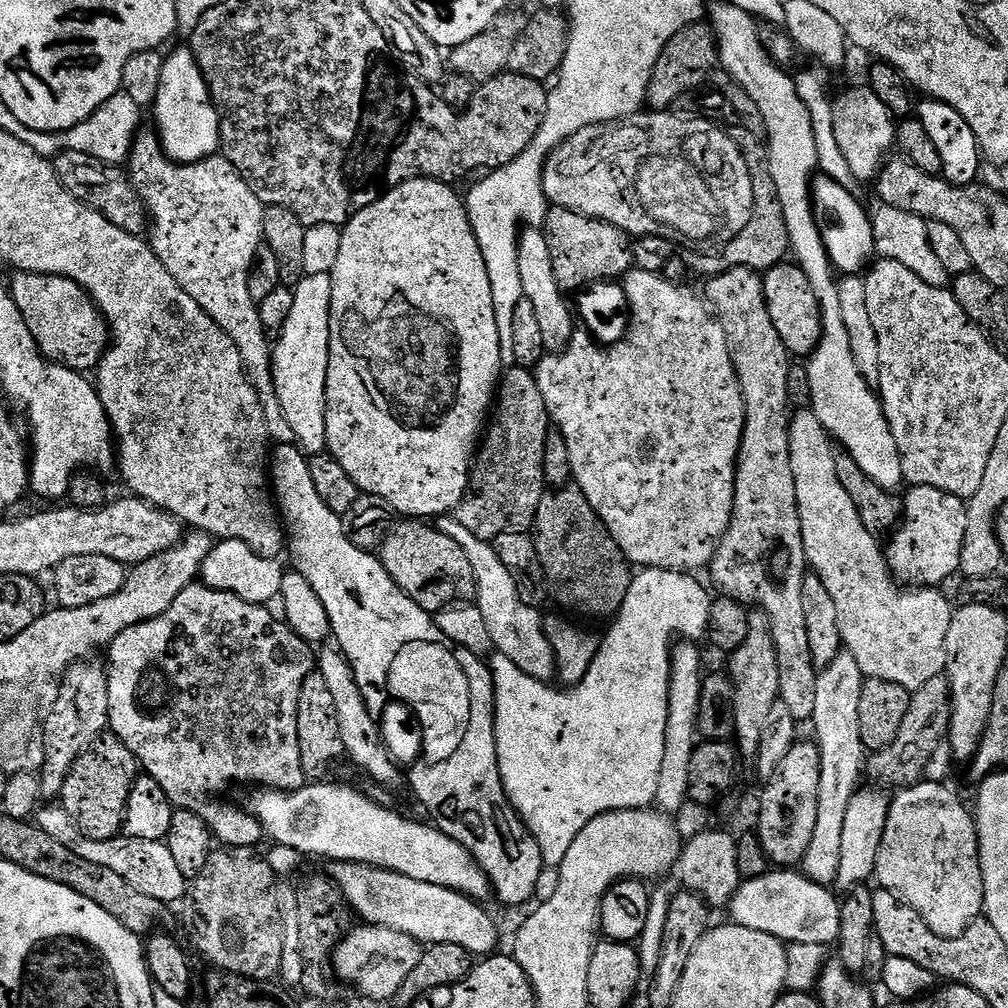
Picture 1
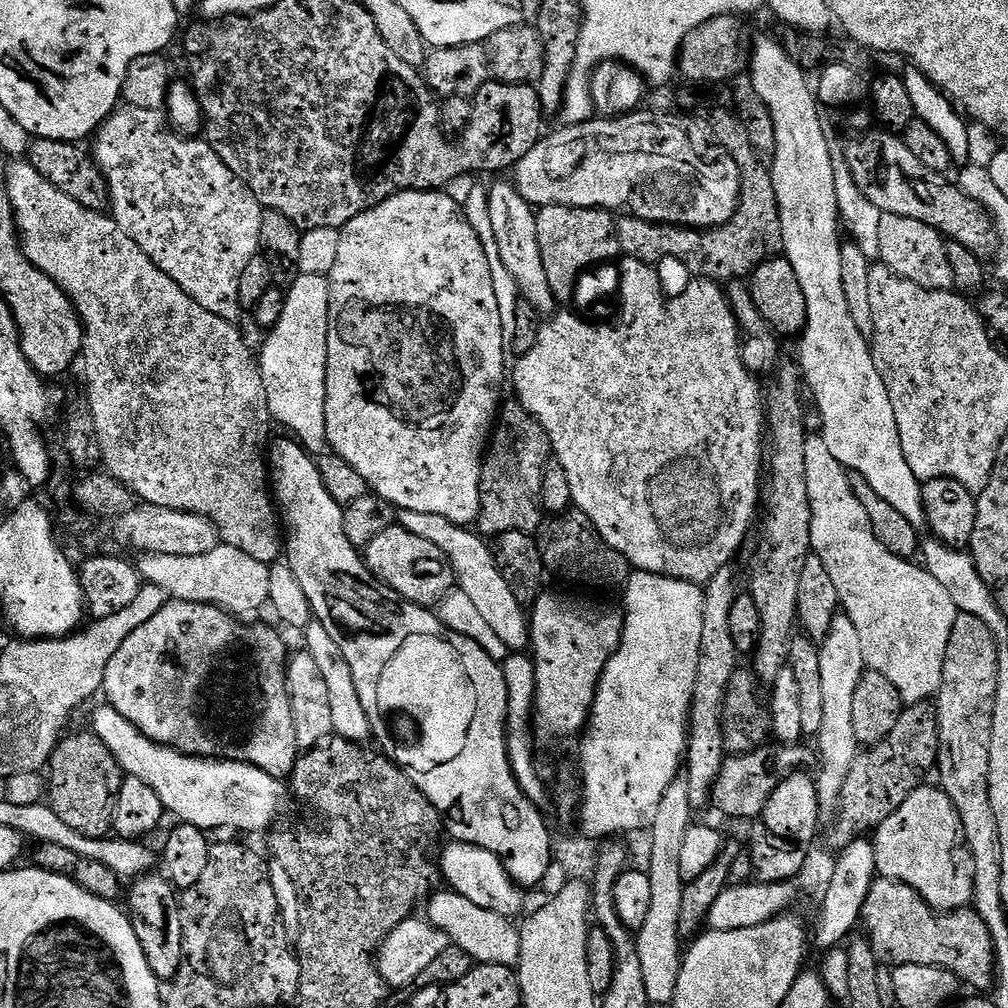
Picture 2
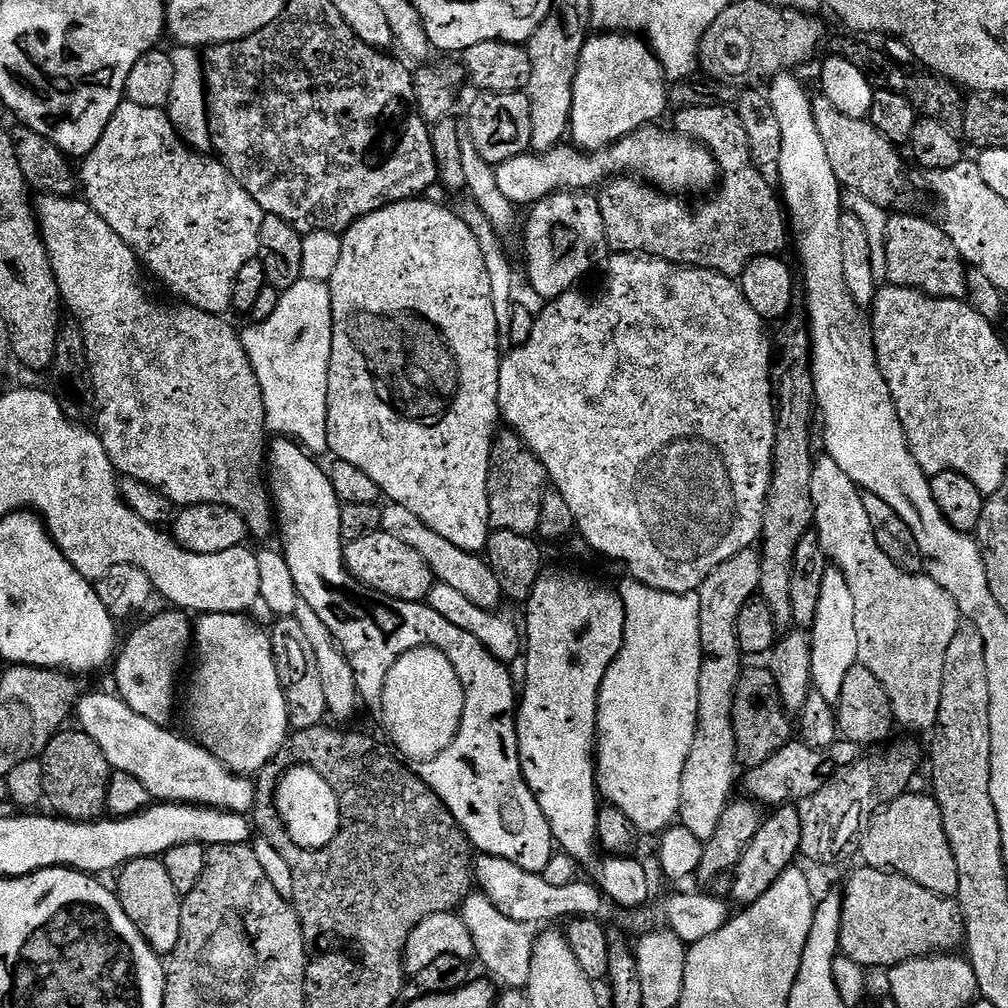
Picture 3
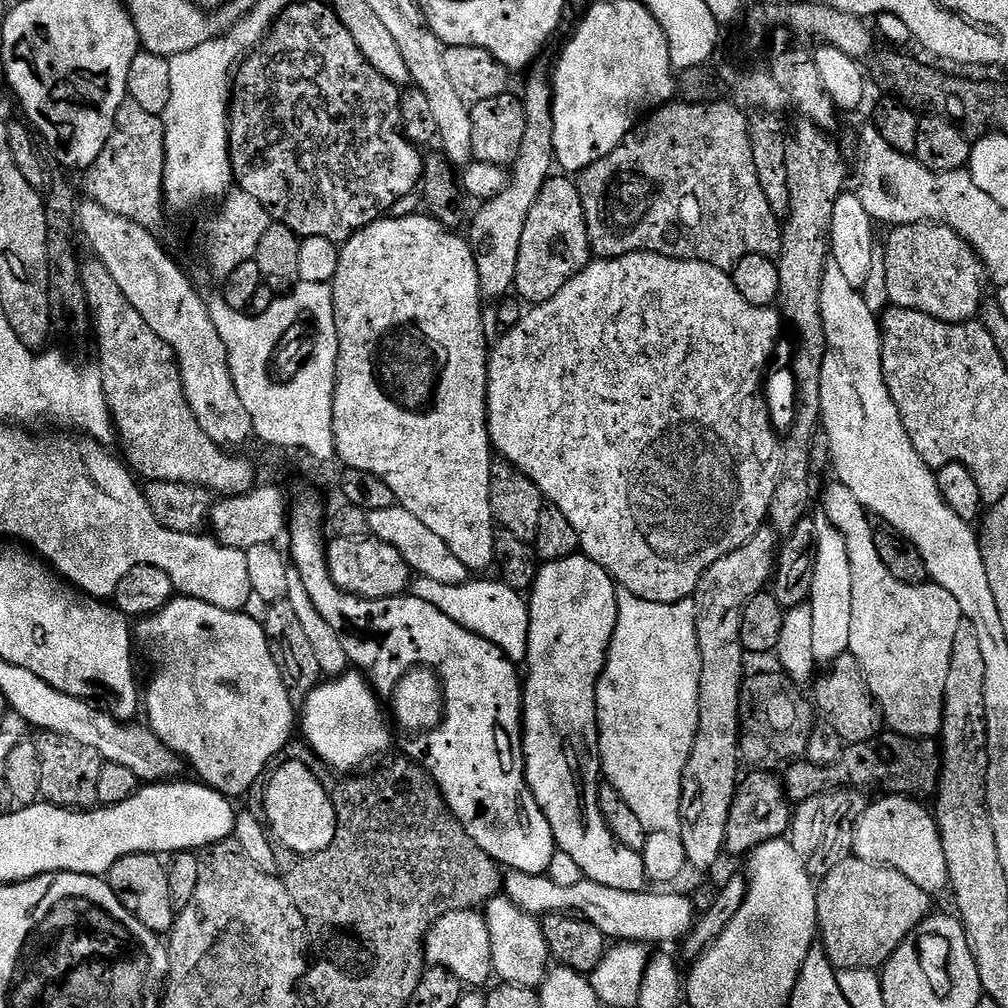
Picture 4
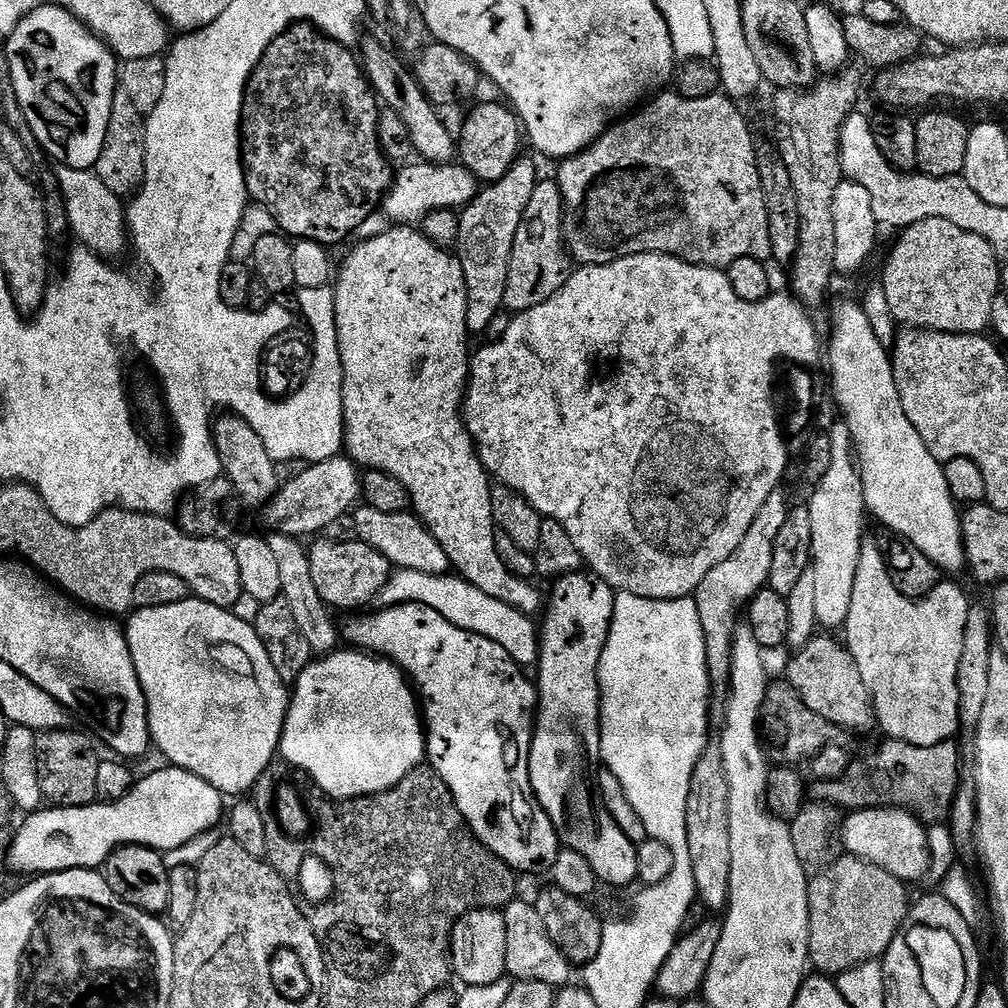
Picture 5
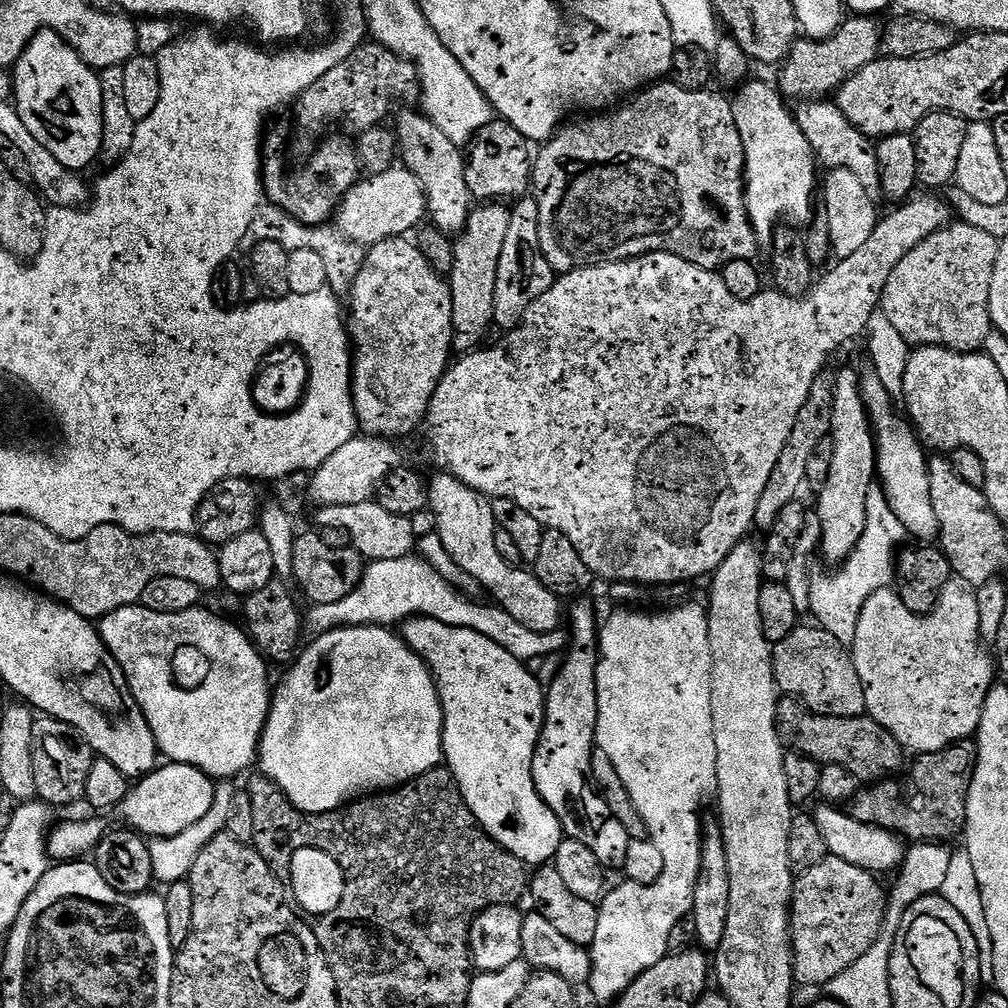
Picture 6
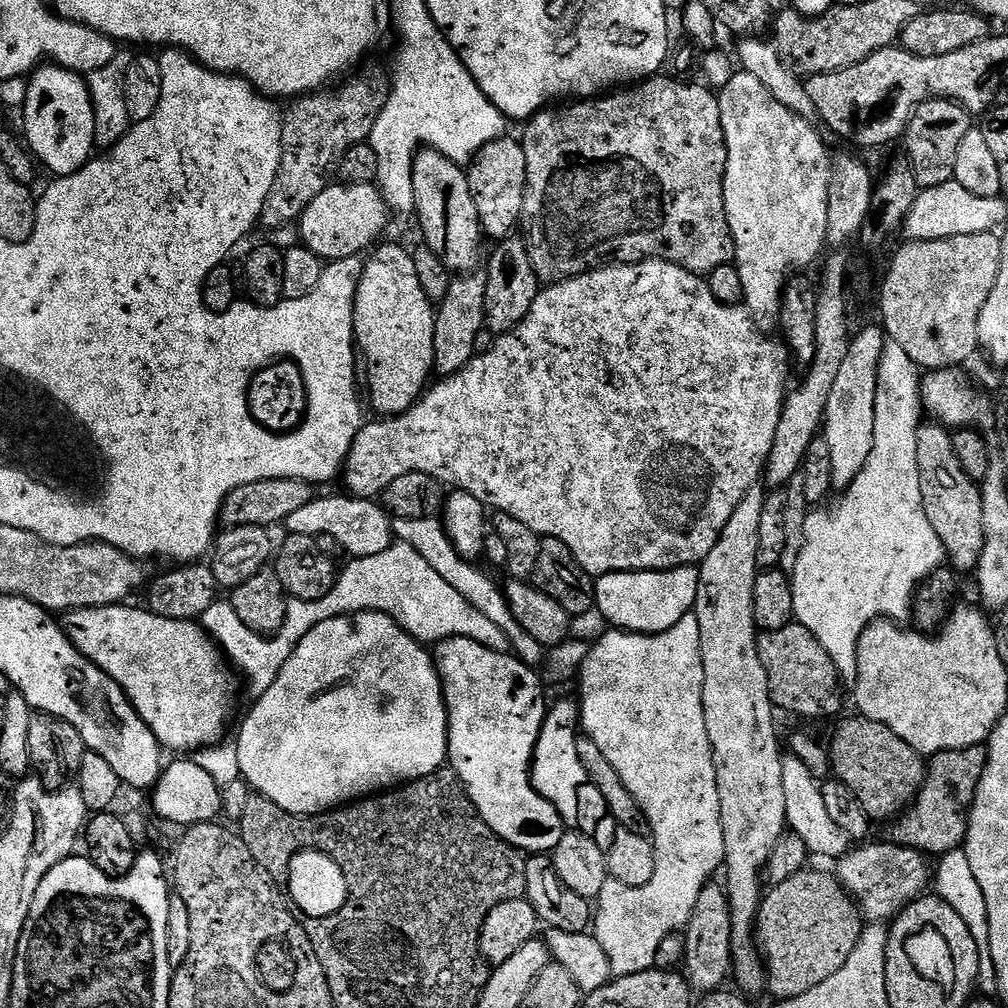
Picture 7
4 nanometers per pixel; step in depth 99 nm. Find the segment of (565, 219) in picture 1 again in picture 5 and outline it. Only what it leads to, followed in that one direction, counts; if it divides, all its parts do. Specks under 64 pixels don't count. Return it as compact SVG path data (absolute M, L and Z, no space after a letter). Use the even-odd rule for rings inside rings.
M541 179L534 194L530 194L530 206L526 206L526 214L522 214L522 226L518 226L518 234L514 234L504 308L515 314L542 306L542 302L554 298L554 294L566 286L573 271L573 261L564 247L564 199L555 179Z

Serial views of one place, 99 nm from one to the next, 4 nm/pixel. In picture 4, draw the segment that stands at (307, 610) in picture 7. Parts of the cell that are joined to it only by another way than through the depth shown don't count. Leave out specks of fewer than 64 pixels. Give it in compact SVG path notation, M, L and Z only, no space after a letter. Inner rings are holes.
M420 578L411 585L410 592L411 595L422 598L422 602L438 606L438 610L442 610L446 618L458 622L458 626L468 632L473 632L486 642L494 642L494 646L498 646L498 650L502 650L513 664L523 665L528 659L529 601L499 579L484 579L488 578L472 578L466 584L443 584Z

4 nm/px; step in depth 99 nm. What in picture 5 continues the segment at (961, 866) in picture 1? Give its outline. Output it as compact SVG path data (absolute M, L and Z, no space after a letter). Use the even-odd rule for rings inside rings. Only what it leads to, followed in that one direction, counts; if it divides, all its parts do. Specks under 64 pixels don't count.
M867 808L850 812L842 820L842 844L851 855L870 862L905 882L924 880L928 871L928 833L909 812L900 808Z

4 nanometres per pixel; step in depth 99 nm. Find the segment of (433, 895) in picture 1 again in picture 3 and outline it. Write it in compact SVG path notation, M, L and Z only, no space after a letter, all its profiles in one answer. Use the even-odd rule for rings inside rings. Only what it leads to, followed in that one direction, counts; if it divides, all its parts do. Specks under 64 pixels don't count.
M482 894L466 897L458 914L466 922L470 938L474 938L478 960L488 967L487 975L495 978L501 985L504 983L505 989L527 989L532 962L533 933L528 933L531 931L525 925L514 922L514 918L506 918L506 914L502 914L502 910L498 910L498 906L494 906L490 898Z

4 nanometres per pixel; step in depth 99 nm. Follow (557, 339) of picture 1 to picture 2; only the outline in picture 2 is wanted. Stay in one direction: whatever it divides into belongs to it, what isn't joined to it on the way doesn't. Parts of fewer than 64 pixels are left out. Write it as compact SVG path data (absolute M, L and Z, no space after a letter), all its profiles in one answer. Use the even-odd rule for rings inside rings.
M500 180L497 182L493 188L489 187L487 189L488 194L488 213L490 214L490 224L494 226L494 242L498 242L498 254L502 254L502 262L506 265L506 270L510 270L510 274L514 277L514 282L518 286L521 297L534 308L536 312L539 313L541 317L548 318L557 311L558 302L554 298L554 294L550 290L550 281L546 279L546 266L542 266L542 250L538 246L538 226L536 225L536 213L537 209L533 205L526 202L526 198L522 198L522 194L516 189L515 183L508 182L506 184L504 181Z

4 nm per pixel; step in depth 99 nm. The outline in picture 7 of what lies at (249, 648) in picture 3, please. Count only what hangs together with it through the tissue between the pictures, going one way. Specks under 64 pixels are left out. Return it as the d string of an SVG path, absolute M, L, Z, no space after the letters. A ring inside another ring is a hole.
M107 604L105 608L74 610L63 617L64 633L82 655L118 682L120 689L128 695L128 703L134 706L142 722L146 722L161 749L173 748L176 754L192 754L221 743L236 704L232 701L234 672L220 645L195 620L171 620L144 606L128 607Z

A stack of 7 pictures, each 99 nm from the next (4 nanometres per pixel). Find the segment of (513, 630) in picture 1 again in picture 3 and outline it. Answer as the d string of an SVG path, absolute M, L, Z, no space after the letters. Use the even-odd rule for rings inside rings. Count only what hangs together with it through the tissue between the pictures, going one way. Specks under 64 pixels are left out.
M389 503L387 507L382 511L382 522L380 523L382 531L386 534L394 534L394 538L398 538L398 542L406 542L406 546L414 546L414 550L418 550L418 554L422 554L422 558L426 558L433 577L439 583L466 594L466 598L470 598L470 602L474 602L474 606L493 610L501 607L502 593L498 586L498 578L494 578L494 570L483 555L458 550L458 546L446 542L446 538L442 538L442 534L434 534L434 530L430 530L417 516L410 514L410 510L406 510L406 506Z

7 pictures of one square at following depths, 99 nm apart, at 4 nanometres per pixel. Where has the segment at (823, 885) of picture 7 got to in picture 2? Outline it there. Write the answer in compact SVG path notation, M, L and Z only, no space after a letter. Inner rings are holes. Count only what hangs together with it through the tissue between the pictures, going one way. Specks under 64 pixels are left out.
M877 878L870 886L870 892L866 894L862 928L868 931L865 932L866 938L881 965L889 965L892 968L935 966L935 968L945 968L947 972L953 972L961 985L969 984L970 987L980 991L977 993L987 993L993 987L996 975L996 951L992 945L990 930L986 930L986 922L982 922L976 909L971 906L937 914L910 886L898 884L894 880Z

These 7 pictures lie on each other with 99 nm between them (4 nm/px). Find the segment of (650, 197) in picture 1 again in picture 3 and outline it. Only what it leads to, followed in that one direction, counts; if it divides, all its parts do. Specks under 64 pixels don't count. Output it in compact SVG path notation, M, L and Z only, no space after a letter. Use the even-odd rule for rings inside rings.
M660 126L634 130L616 144L599 148L597 152L585 152L575 146L557 146L543 154L515 156L513 160L495 165L498 190L502 190L512 204L531 206L554 192L595 189L617 174L631 174L665 194L715 189L722 173L711 152L690 136L656 127Z

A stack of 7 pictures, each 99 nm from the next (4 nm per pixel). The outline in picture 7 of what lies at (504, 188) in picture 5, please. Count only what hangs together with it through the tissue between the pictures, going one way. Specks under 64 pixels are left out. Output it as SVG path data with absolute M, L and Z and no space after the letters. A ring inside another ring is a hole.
M483 271L461 275L453 279L446 298L439 301L436 313L436 346L434 368L441 377L462 371L477 355L478 334L486 327L486 286L488 277Z

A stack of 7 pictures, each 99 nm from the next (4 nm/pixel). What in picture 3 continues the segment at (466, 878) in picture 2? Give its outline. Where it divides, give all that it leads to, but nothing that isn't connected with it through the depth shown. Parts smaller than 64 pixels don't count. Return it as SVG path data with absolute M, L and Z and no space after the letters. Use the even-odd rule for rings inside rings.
M480 854L475 857L474 880L482 895L490 898L490 902L498 906L498 910L502 910L506 918L514 918L514 922L525 926L582 916L604 918L608 908L610 909L609 901L595 883L577 882L570 886L550 886L543 874L522 870L522 866L514 866L514 862L506 862L506 858L497 856Z

